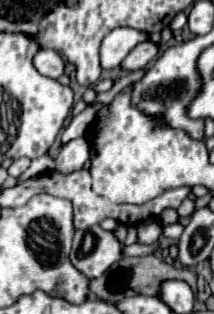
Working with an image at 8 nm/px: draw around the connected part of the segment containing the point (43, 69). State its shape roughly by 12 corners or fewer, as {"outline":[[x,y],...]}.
{"outline":[[41,49],[33,65],[45,77],[57,79],[65,59],[53,49]]}

